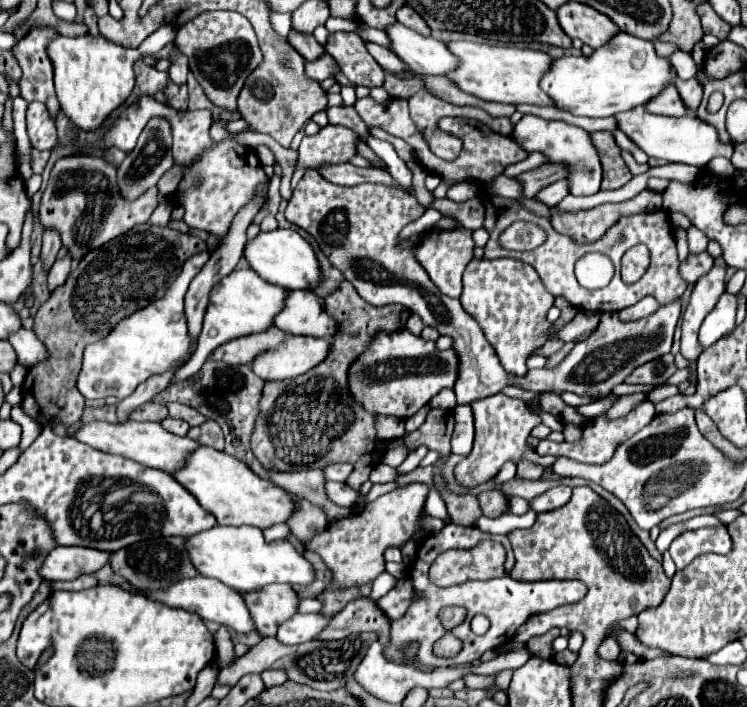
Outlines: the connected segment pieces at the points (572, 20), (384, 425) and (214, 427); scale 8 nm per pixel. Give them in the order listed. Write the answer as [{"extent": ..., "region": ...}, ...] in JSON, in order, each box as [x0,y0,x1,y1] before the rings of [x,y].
[{"extent":[557,1,619,49],"region":[[[569,1],[557,9],[557,19],[571,39],[577,37],[593,49],[605,45],[605,41],[611,41],[619,33],[617,25],[609,17],[577,1]]]},{"extent":[377,415,405,439],"region":[[[381,415],[379,423],[377,423],[377,431],[381,433],[381,437],[397,439],[405,433],[405,419],[395,417],[395,415]]]},{"extent":[187,419,225,451],"region":[[[207,419],[203,425],[193,427],[187,435],[189,435],[191,439],[195,439],[195,441],[201,441],[201,445],[209,445],[209,447],[213,447],[213,449],[223,451],[223,445],[225,445],[223,431],[221,431],[221,427],[219,427],[213,419]]]}]

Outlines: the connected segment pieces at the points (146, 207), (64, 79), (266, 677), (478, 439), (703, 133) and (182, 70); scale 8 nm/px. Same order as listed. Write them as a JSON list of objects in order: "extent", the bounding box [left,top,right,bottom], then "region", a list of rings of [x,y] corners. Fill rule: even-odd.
[{"extent":[41,155,157,259],"region":[[[83,155],[61,157],[53,169],[49,185],[41,199],[41,223],[43,227],[55,227],[61,233],[63,245],[69,249],[73,259],[81,259],[89,249],[101,247],[113,237],[129,231],[133,225],[147,223],[149,215],[157,207],[157,187],[149,189],[137,201],[125,201],[117,195],[115,171],[111,163],[93,157],[89,161]]]},{"extent":[49,37,141,131],"region":[[[57,37],[49,45],[55,69],[55,91],[61,111],[81,131],[97,131],[107,117],[127,101],[135,87],[133,63],[141,57],[139,49],[119,47],[103,37]]]},{"extent":[261,671,287,689],"region":[[[265,671],[265,673],[261,673],[261,679],[265,683],[265,689],[269,689],[269,687],[275,687],[275,685],[281,685],[287,677],[281,671]]]},{"extent":[455,393,555,489],"region":[[[497,393],[493,397],[485,397],[481,401],[471,403],[471,407],[475,415],[473,451],[455,467],[455,479],[463,489],[473,489],[481,483],[487,483],[491,477],[495,477],[503,469],[507,461],[513,461],[515,465],[519,461],[531,461],[541,467],[549,467],[555,463],[555,457],[541,457],[535,449],[527,445],[527,437],[539,417],[523,401]]]},{"extent":[617,107,731,167],"region":[[[645,107],[631,109],[629,113],[619,113],[617,117],[619,129],[627,133],[635,145],[639,145],[649,157],[665,159],[671,163],[687,163],[695,167],[705,167],[713,157],[725,157],[731,159],[731,149],[727,143],[719,139],[717,129],[709,125],[707,121],[701,121],[697,115],[685,115],[685,117],[663,117],[647,113]]]},{"extent":[169,47,189,85],"region":[[[175,47],[175,51],[169,57],[171,67],[169,67],[169,77],[173,83],[183,85],[187,81],[187,73],[189,73],[189,59],[185,53],[181,53],[179,47]]]}]

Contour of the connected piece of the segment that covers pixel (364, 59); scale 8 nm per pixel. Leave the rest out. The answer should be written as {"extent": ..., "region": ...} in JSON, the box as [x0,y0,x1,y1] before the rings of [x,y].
{"extent":[325,33,385,87],"region":[[[333,33],[329,35],[325,51],[337,61],[341,73],[357,87],[383,85],[385,71],[365,49],[365,41],[357,33]]]}

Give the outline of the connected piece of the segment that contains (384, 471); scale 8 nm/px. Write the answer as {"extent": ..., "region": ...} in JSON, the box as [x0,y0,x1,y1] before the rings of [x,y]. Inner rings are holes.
{"extent":[369,463,401,483],"region":[[[379,463],[379,465],[373,469],[373,473],[371,473],[369,479],[371,479],[371,483],[387,483],[387,481],[395,481],[395,479],[399,479],[399,477],[401,477],[401,473],[399,473],[397,469]]]}

